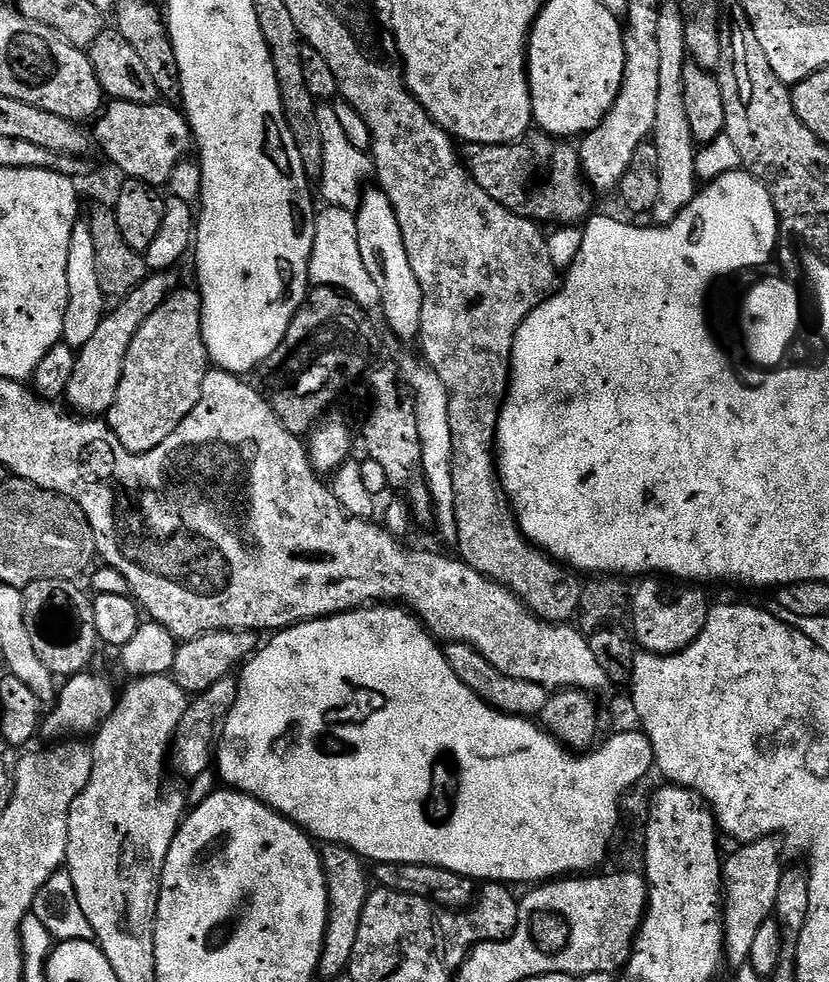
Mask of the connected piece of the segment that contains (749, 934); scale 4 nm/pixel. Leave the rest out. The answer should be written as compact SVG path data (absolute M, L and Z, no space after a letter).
M765 838L762 840L749 840L741 843L740 848L732 857L725 859L722 864L724 873L724 947L726 949L726 960L729 965L739 966L748 959L750 945L754 942L758 929L762 922L773 919L778 902L778 886L780 885L780 844L776 838Z

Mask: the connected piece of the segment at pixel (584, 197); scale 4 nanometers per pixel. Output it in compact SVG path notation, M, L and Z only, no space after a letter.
M536 130L512 144L468 144L462 160L474 182L511 212L545 225L580 226L593 215L594 192L584 179L579 151L568 144Z

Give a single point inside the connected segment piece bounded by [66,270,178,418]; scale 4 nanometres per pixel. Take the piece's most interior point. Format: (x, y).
(98, 368)

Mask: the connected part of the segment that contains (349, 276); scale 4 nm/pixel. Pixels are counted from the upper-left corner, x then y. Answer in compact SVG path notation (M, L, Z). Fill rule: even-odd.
M325 207L316 213L314 226L314 250L310 254L308 278L313 285L334 288L356 301L365 310L374 309L380 303L378 286L362 263L362 253L358 250L358 226L356 213L341 208Z

